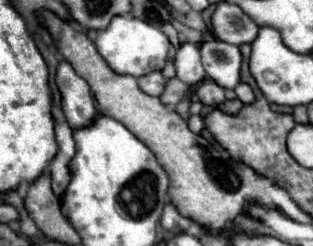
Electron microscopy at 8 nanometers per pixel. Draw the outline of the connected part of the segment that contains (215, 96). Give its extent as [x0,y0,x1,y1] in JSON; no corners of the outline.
[196,77,226,105]

